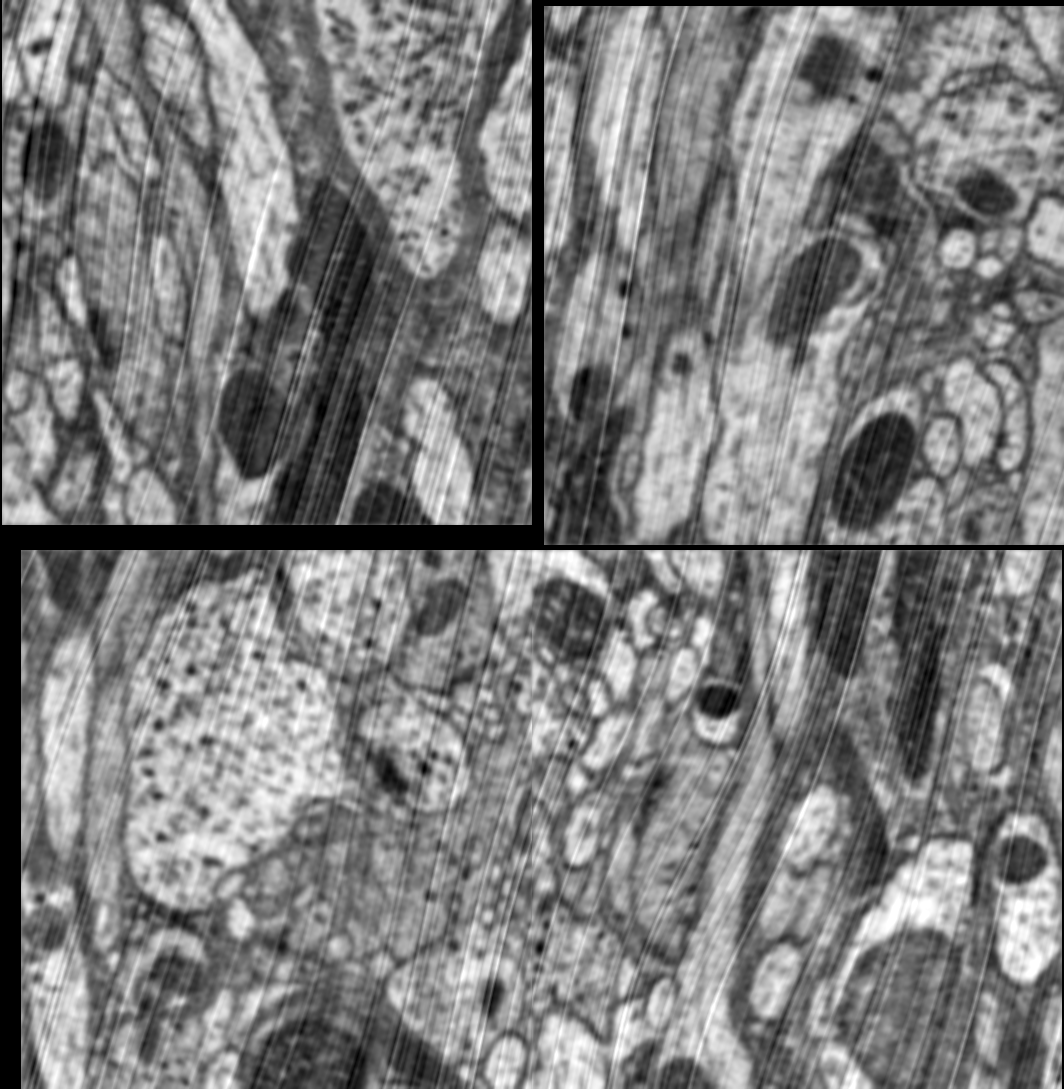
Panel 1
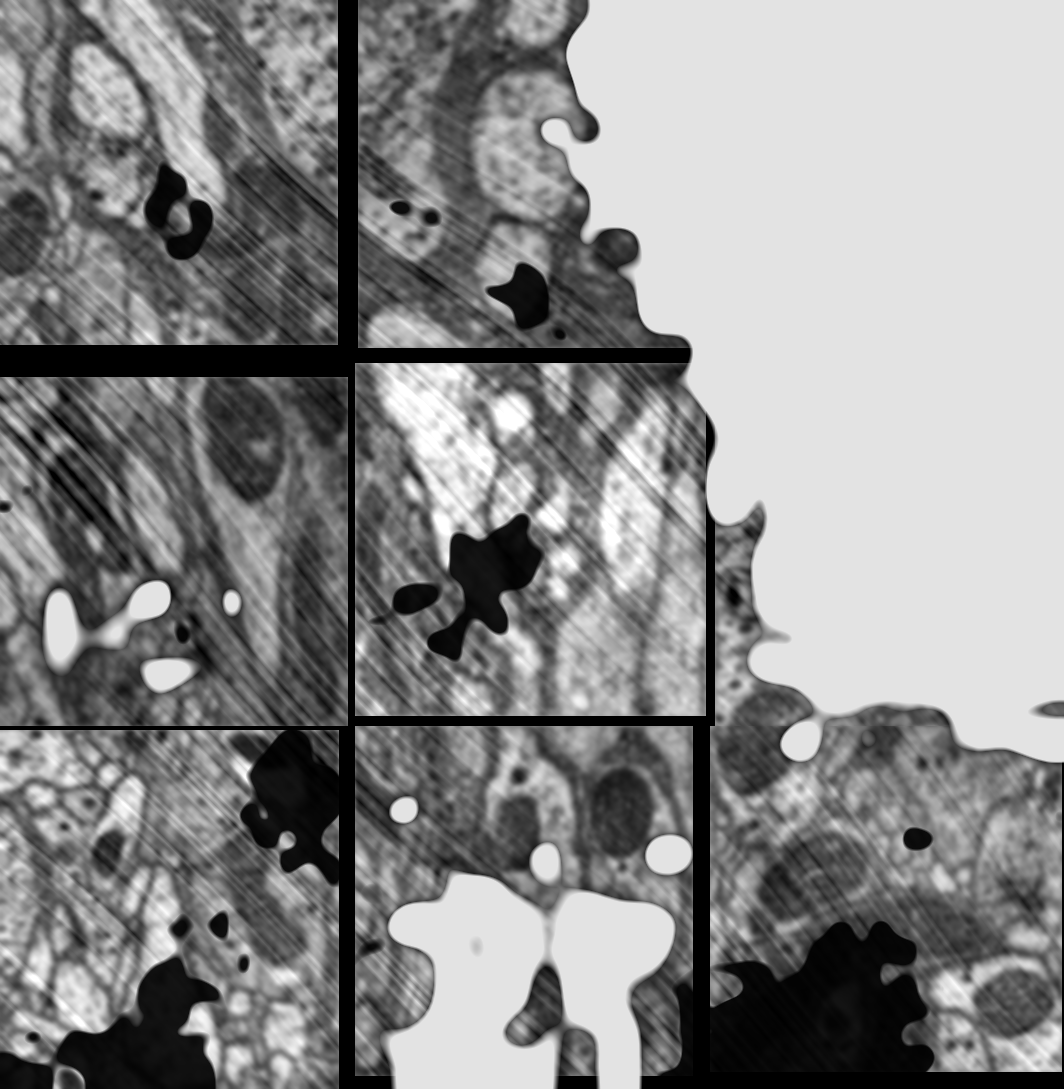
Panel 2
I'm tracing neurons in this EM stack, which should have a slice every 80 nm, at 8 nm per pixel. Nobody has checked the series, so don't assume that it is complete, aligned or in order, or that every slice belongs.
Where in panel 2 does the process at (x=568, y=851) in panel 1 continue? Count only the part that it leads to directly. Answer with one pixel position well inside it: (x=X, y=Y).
(x=138, y=885)

